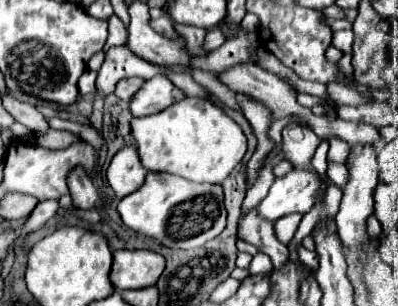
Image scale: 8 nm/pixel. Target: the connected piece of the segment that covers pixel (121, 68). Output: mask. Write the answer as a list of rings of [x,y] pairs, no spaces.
[[[119,45],[119,47],[109,47],[105,61],[101,65],[101,71],[97,73],[97,91],[101,91],[103,95],[113,93],[115,85],[119,79],[123,77],[153,77],[153,75],[161,75],[163,69],[155,67],[143,59],[139,59],[135,53],[129,51],[127,45]]]

